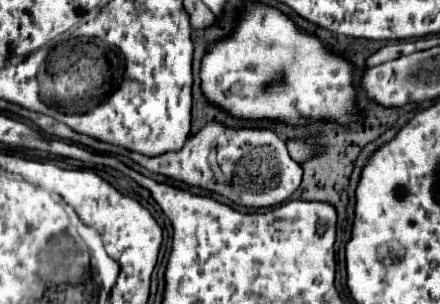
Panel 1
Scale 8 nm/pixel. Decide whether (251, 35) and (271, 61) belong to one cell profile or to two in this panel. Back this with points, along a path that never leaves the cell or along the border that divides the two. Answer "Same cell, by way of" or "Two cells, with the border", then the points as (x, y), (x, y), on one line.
Same cell, by way of (251, 55)

